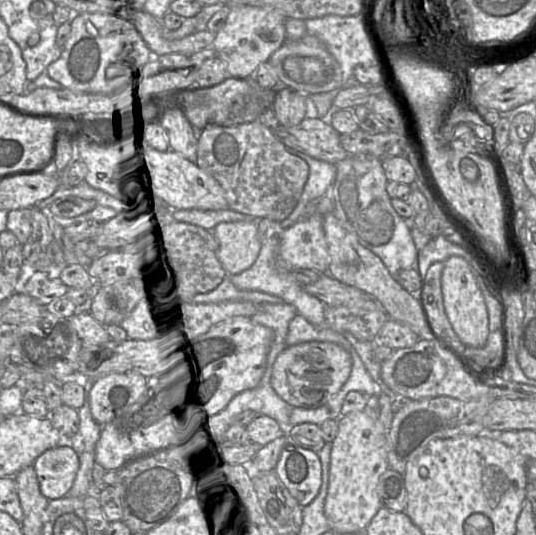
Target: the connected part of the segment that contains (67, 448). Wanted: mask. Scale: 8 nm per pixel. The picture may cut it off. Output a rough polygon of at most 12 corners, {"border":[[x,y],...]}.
{"border":[[68,444],[50,448],[33,464],[48,500],[70,490],[80,467]]}

